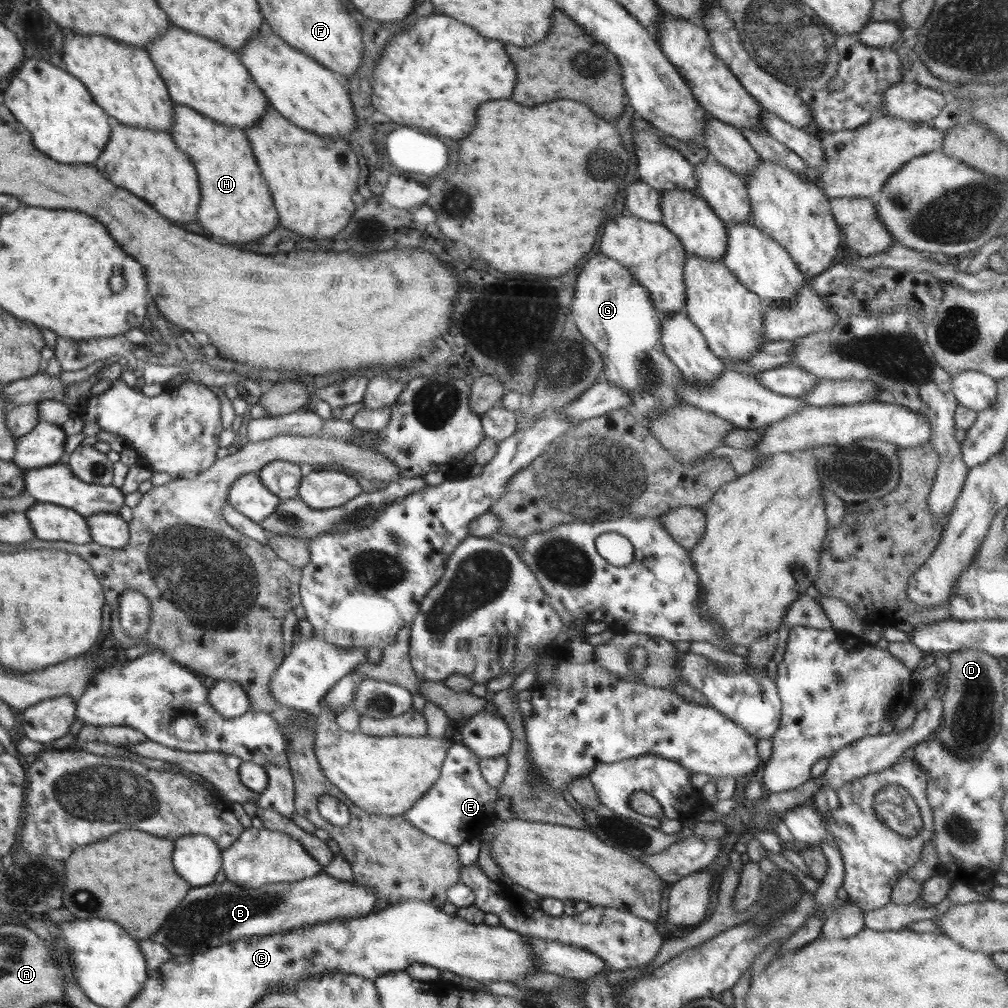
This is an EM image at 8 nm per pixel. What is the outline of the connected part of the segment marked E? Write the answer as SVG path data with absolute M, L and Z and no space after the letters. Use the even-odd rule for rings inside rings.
M456 739L452 748L446 754L446 760L442 763L438 780L403 815L404 819L424 834L429 834L431 837L437 838L446 844L454 845L455 847L460 846L460 844L467 840L478 838L496 819L495 806L498 796L497 787L490 786L484 780L479 769L479 760L479 757L473 751L470 751Z

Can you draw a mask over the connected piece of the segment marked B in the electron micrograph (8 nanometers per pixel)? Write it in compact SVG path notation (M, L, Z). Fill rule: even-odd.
M325 872L299 881L260 885L258 888L229 880L220 884L213 881L192 888L180 902L178 910L170 914L170 920L162 924L162 934L158 930L158 934L149 939L165 946L174 958L185 957L241 938L284 934L289 929L318 922L366 916L376 899L373 886L363 886L354 880L338 880Z

